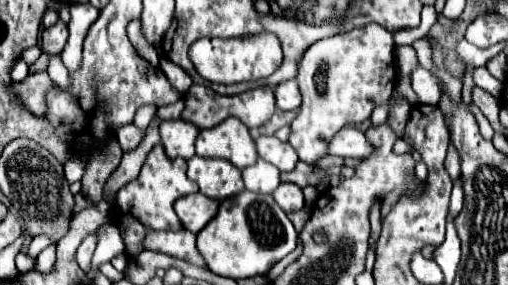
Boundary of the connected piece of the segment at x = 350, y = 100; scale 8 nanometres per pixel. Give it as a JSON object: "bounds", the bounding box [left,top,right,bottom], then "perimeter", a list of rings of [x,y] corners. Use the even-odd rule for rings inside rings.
{"bounds":[289,23,397,164],"perimeter":[[[369,23],[367,27],[321,39],[303,53],[297,75],[303,103],[297,119],[291,123],[289,137],[289,143],[299,155],[299,161],[315,164],[319,157],[327,155],[327,143],[339,129],[351,123],[363,123],[371,117],[371,111],[377,105],[389,101],[397,81],[393,49],[393,35],[389,31],[383,31],[383,27],[379,27],[377,23]],[[323,67],[327,73],[335,75],[335,91],[317,91],[315,75]]]}

